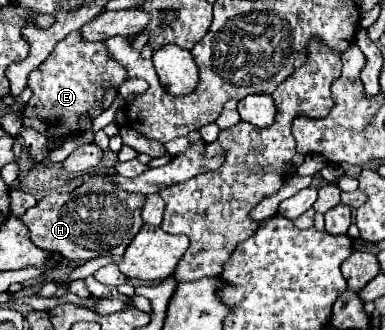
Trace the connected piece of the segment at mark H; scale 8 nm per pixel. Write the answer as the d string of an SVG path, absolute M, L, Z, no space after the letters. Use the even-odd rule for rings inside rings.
M92 178L70 194L52 192L44 196L42 200L38 200L36 206L28 208L20 218L30 228L30 236L38 248L44 248L48 252L58 252L68 262L88 262L90 258L96 258L96 256L112 256L118 260L122 258L124 250L128 248L128 244L132 242L132 238L140 232L144 224L140 218L142 202L144 202L142 194L130 194L130 192L118 190L116 186L110 186L110 182L102 182L102 178Z

